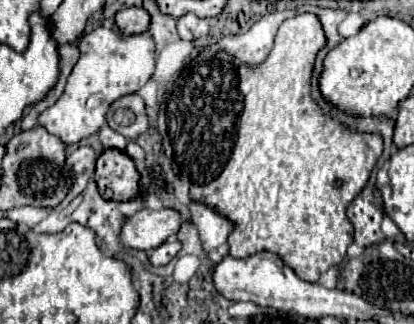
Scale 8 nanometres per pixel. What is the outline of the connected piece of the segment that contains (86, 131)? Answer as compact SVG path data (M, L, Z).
M100 26L84 34L78 40L78 48L80 60L68 78L64 94L38 118L38 124L42 124L50 134L58 136L66 146L96 134L106 124L106 112L110 104L124 94L138 92L154 74L156 62L154 40L150 38L150 32L124 36Z

